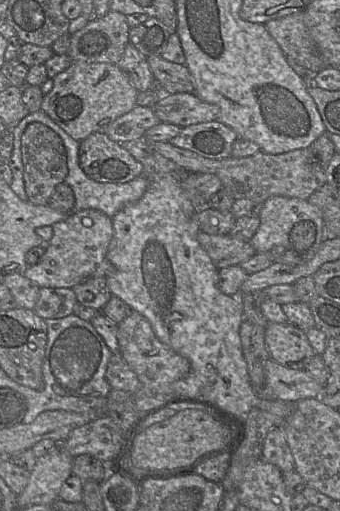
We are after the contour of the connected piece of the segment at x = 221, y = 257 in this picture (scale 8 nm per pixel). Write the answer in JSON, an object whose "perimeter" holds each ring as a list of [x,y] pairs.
{"perimeter":[[[200,231],[197,240],[218,270],[240,265],[256,254],[249,240],[242,240],[230,234],[210,235]]]}

